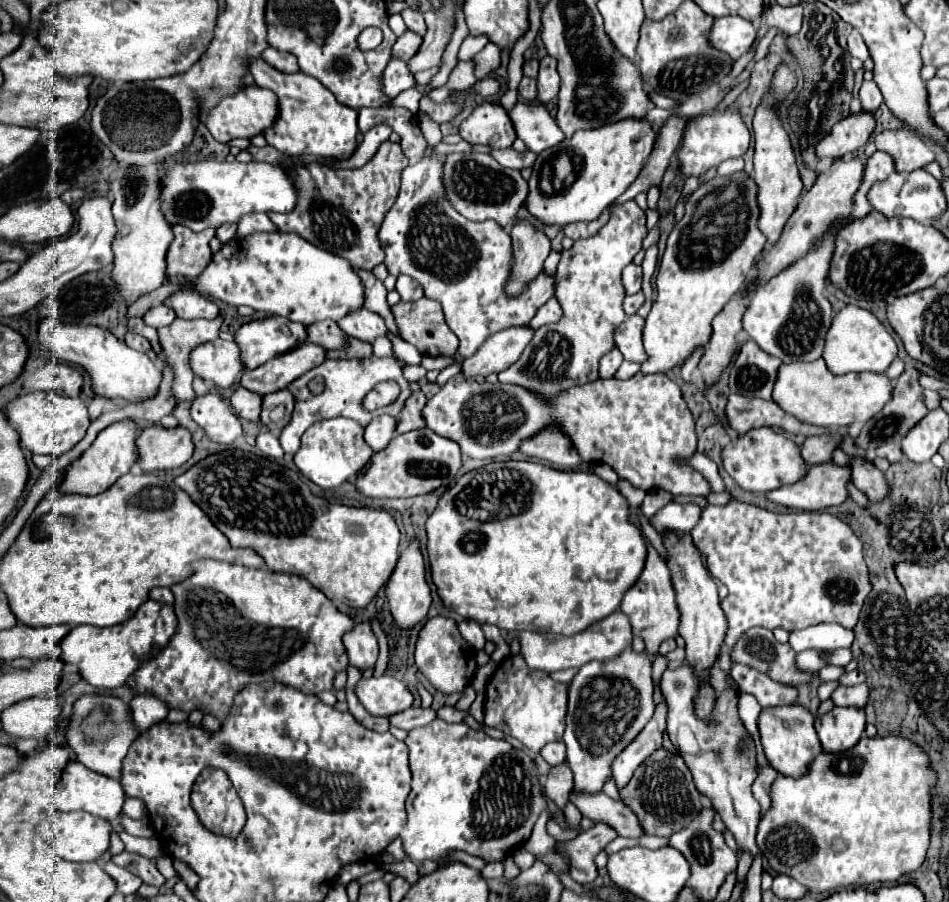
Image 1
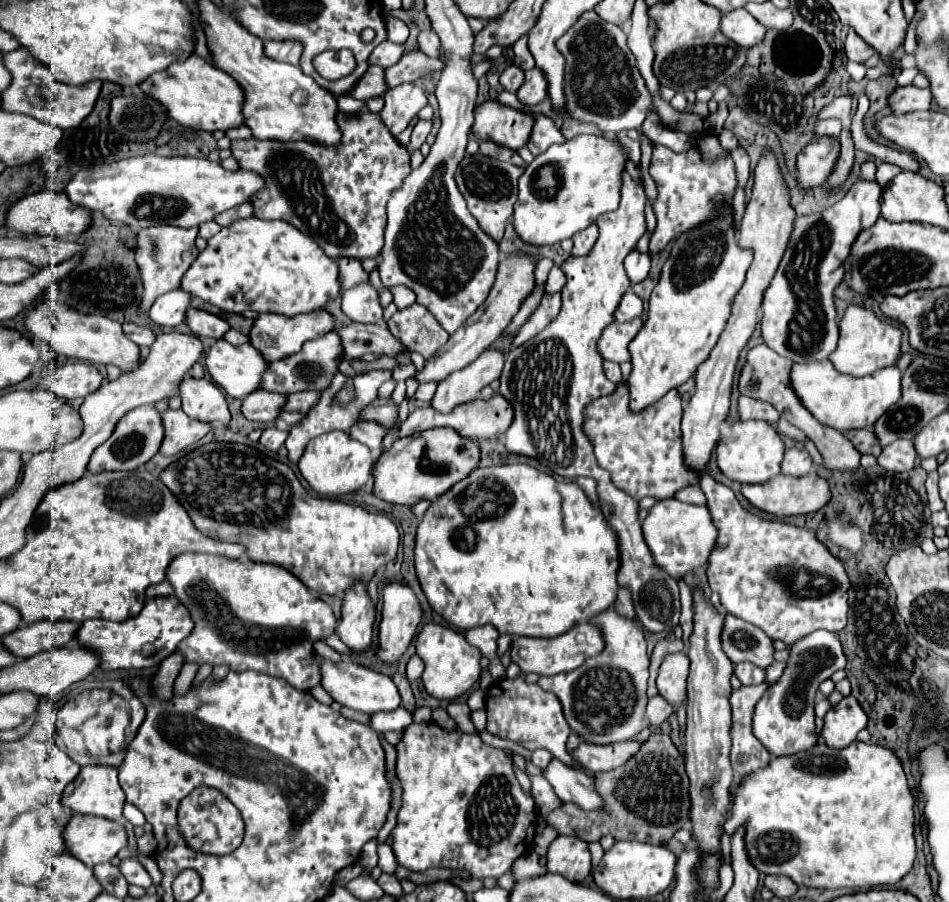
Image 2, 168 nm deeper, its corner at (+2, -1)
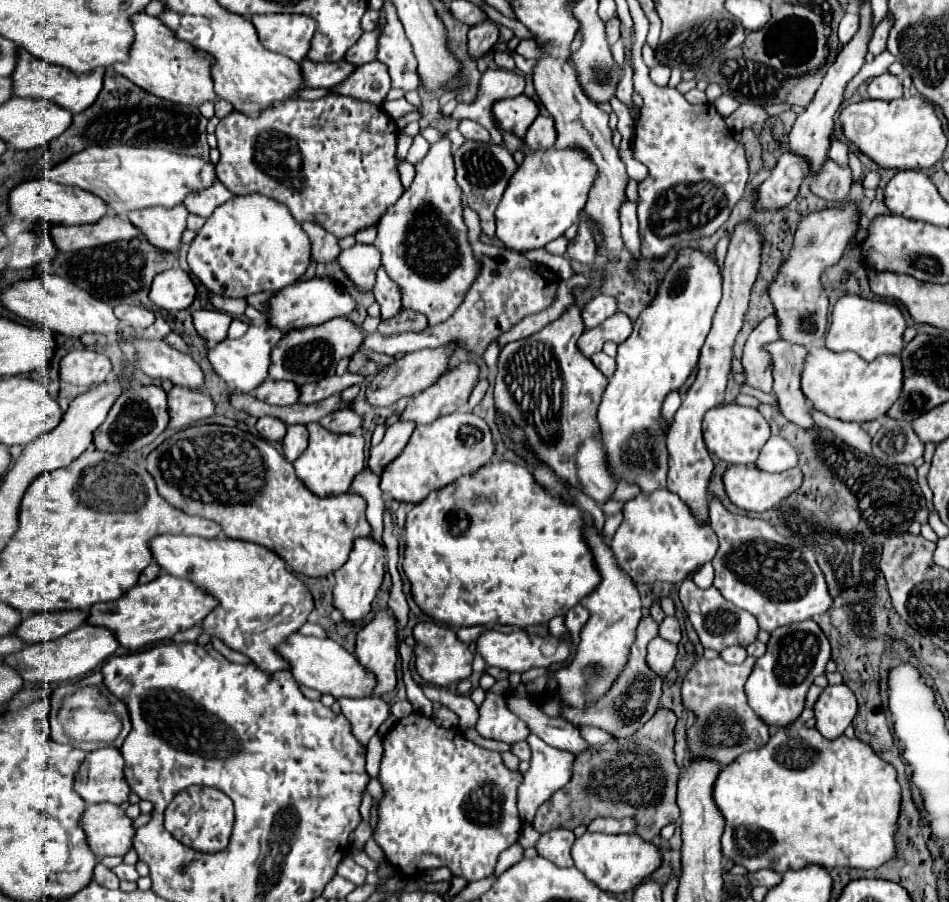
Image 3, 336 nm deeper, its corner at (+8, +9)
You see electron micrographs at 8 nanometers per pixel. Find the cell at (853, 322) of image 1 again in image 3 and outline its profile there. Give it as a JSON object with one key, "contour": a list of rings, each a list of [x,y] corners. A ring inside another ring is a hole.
{"contour":[[[843,295],[831,313],[831,327],[827,333],[827,349],[831,351],[855,351],[865,361],[873,361],[883,353],[901,353],[903,331],[907,329],[901,309],[885,301],[869,301],[859,295]]]}

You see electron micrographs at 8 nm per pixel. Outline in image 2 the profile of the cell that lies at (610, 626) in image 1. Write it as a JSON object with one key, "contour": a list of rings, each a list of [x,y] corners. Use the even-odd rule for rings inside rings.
{"contour":[[[589,621],[575,625],[567,633],[553,639],[535,639],[535,637],[515,637],[511,647],[511,659],[521,667],[523,673],[539,673],[539,675],[557,675],[577,669],[587,657],[593,657],[605,649],[605,639],[601,637],[601,629]]]}

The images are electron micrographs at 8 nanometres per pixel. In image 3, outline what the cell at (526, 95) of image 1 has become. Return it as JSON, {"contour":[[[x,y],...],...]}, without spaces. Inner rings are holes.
{"contour":[[[495,51],[495,63],[497,67],[501,69],[515,69],[515,61],[513,61],[513,55],[509,51]]]}

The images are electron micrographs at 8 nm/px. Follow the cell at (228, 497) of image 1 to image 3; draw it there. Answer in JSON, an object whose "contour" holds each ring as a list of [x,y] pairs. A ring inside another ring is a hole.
{"contour":[[[213,423],[177,431],[147,455],[147,471],[167,503],[219,523],[225,537],[271,549],[289,569],[309,577],[337,571],[347,561],[353,539],[371,535],[363,497],[315,497],[273,445],[237,427]]]}

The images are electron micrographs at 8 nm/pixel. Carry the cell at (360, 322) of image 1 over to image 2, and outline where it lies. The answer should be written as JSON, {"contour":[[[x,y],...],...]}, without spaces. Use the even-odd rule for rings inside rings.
{"contour":[[[369,283],[351,287],[343,291],[343,313],[355,323],[381,323],[383,309],[379,305],[379,297]]]}

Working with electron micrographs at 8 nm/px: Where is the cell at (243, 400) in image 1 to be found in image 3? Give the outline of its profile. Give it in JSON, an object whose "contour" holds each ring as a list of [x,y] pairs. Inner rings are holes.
{"contour":[[[269,377],[255,391],[255,397],[269,405],[291,405],[299,401],[299,387],[293,381],[275,381]]]}

